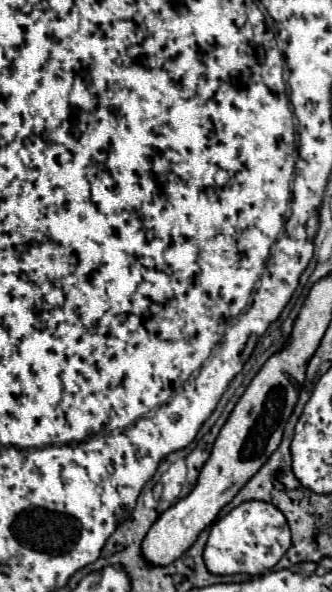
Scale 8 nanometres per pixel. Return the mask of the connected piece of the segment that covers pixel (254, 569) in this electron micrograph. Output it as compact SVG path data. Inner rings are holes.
M249 500L233 508L227 516L219 518L211 526L211 534L205 546L205 564L213 574L263 574L271 570L291 546L291 534L287 520L279 508L269 502Z

